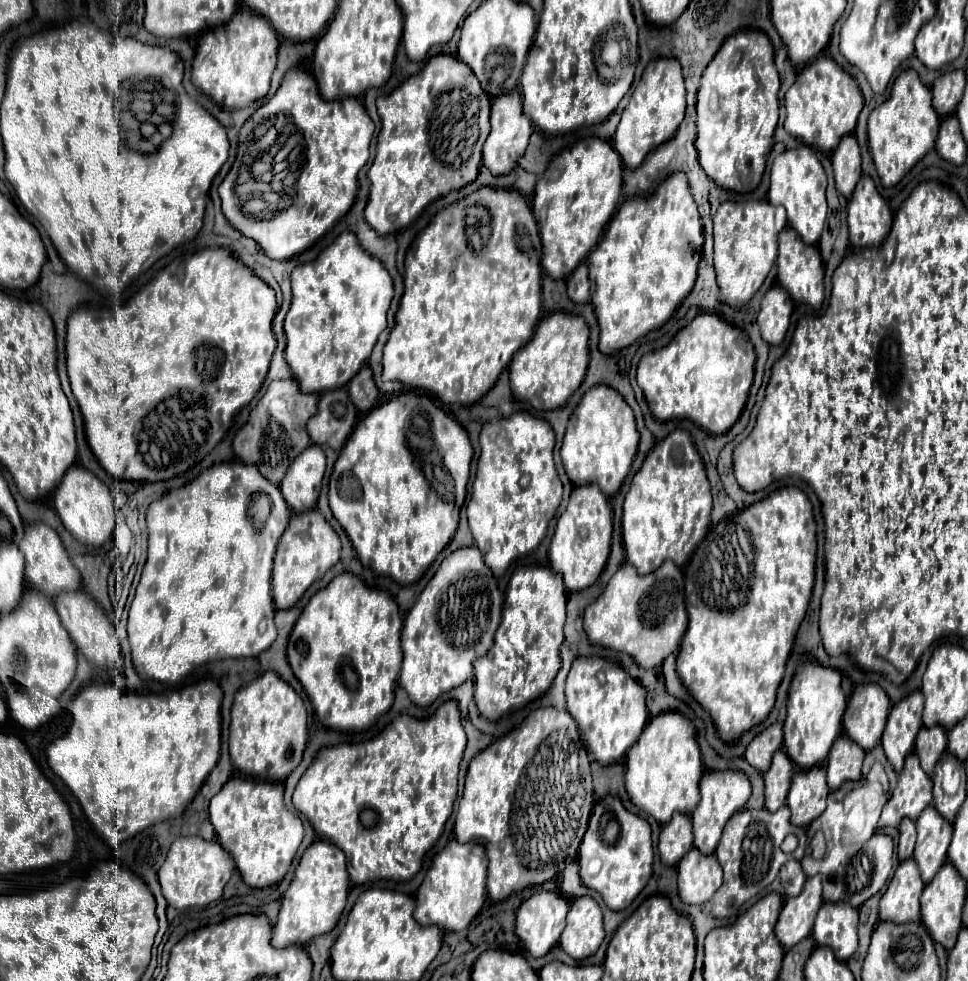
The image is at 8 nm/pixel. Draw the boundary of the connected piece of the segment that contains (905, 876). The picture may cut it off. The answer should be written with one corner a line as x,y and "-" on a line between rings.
905,859
897,867
885,895
879,903
879,919
905,923
919,919
919,897
925,883
919,877
915,859

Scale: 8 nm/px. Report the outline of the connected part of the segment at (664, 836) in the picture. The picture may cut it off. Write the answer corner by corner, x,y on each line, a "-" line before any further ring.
675,813
673,819
663,825
659,837
659,855
663,865
677,865
681,857
693,847
691,819
685,813

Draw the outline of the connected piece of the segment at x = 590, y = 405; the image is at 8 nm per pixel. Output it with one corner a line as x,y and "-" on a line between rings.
595,385
583,395
581,403
567,423
561,459
573,485
597,483
607,497
613,497
629,473
629,467
637,453
637,443
639,433
635,429
631,407
615,389
607,385

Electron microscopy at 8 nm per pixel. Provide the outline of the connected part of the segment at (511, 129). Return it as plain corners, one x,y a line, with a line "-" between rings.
517,91
507,93
505,97
495,97
491,105
491,133
483,145
483,165
493,175
505,175
513,169
517,159
525,153
529,135
533,133
533,123
525,117
521,109
521,95

